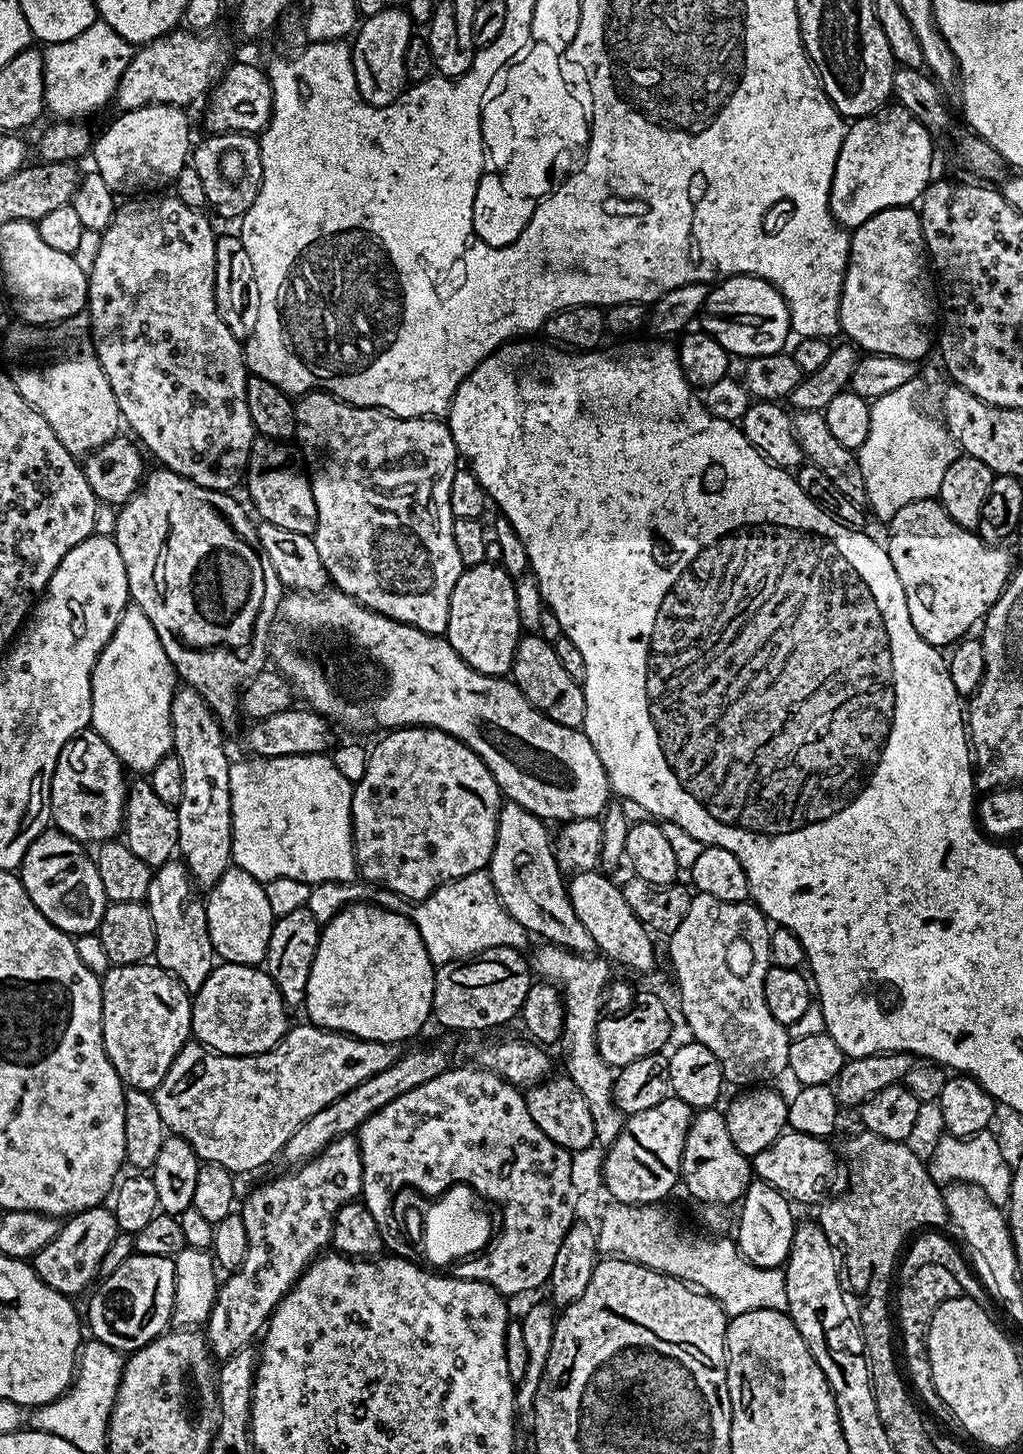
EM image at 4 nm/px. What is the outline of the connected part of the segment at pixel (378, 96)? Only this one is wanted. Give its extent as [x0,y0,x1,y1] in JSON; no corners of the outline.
[350,6,414,108]

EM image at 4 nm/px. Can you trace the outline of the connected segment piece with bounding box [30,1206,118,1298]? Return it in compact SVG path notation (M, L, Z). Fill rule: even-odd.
M111 1207L87 1208L85 1212L77 1212L65 1219L55 1238L37 1256L33 1256L30 1263L46 1286L58 1290L63 1296L76 1298L88 1283L91 1285L97 1279L102 1257L106 1250L110 1250L117 1234Z

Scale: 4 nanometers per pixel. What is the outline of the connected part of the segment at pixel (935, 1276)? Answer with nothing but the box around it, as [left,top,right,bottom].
[894,1264,960,1422]

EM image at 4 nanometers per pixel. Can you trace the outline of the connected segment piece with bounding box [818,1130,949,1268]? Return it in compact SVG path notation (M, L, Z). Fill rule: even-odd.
M860 1130L857 1136L849 1138L844 1156L852 1167L852 1189L841 1200L830 1201L818 1223L828 1224L824 1232L832 1232L836 1240L848 1240L852 1248L860 1248L864 1260L876 1260L876 1268L888 1268L888 1260L898 1260L904 1239L906 1244L909 1237L921 1230L936 1230L941 1227L939 1224L949 1223L941 1185L928 1173L927 1163L920 1160L905 1142L887 1140L873 1132Z

